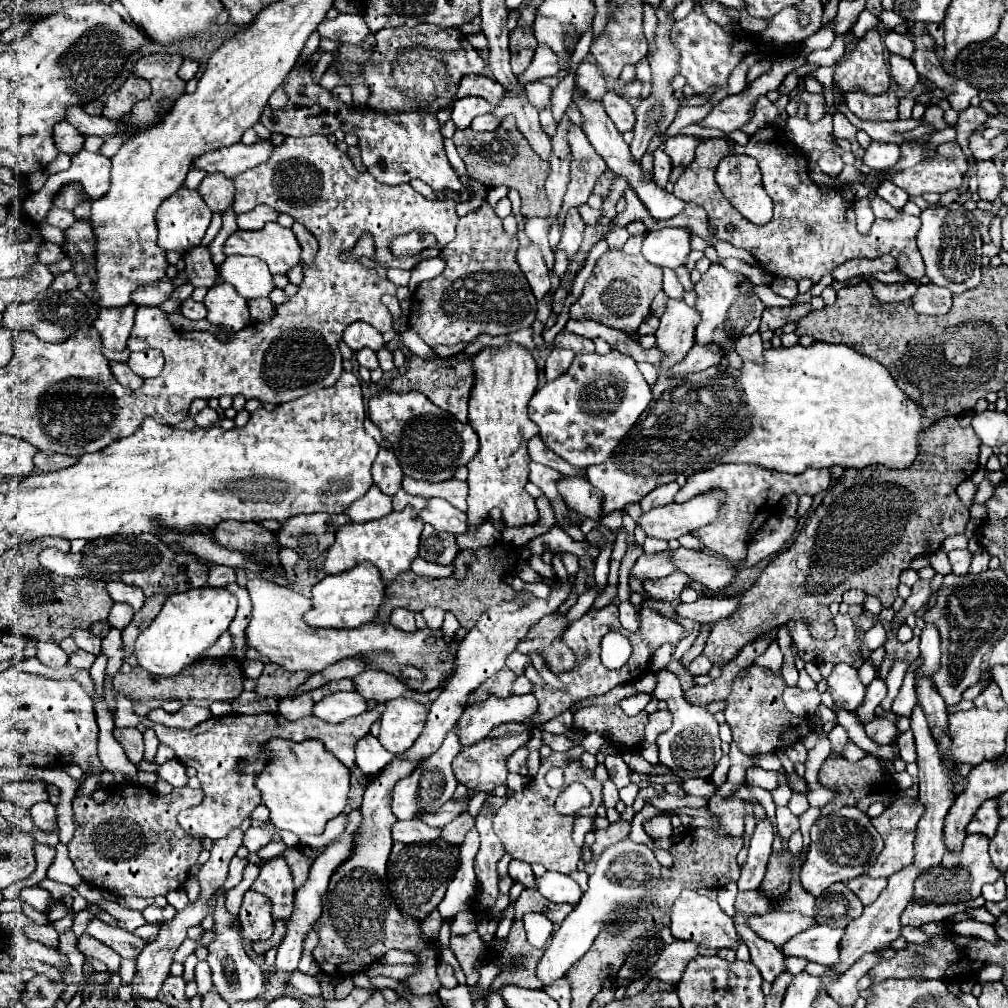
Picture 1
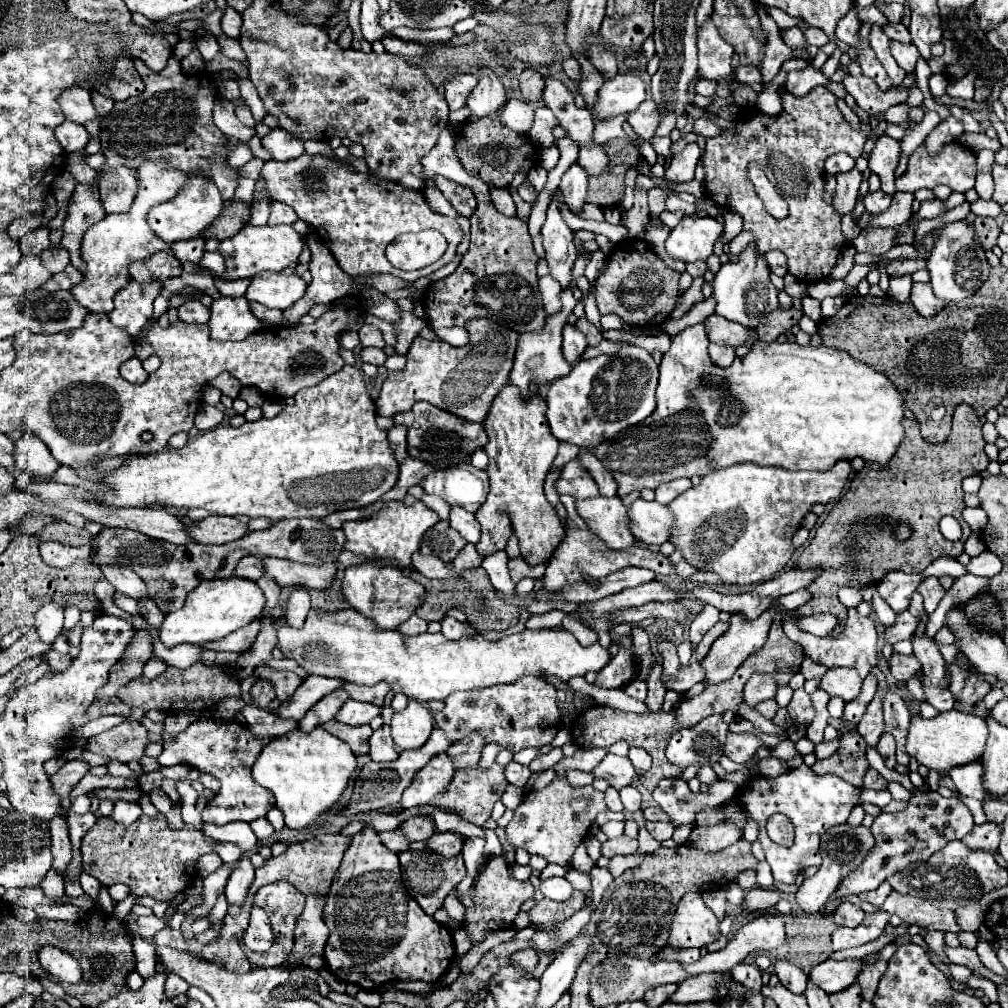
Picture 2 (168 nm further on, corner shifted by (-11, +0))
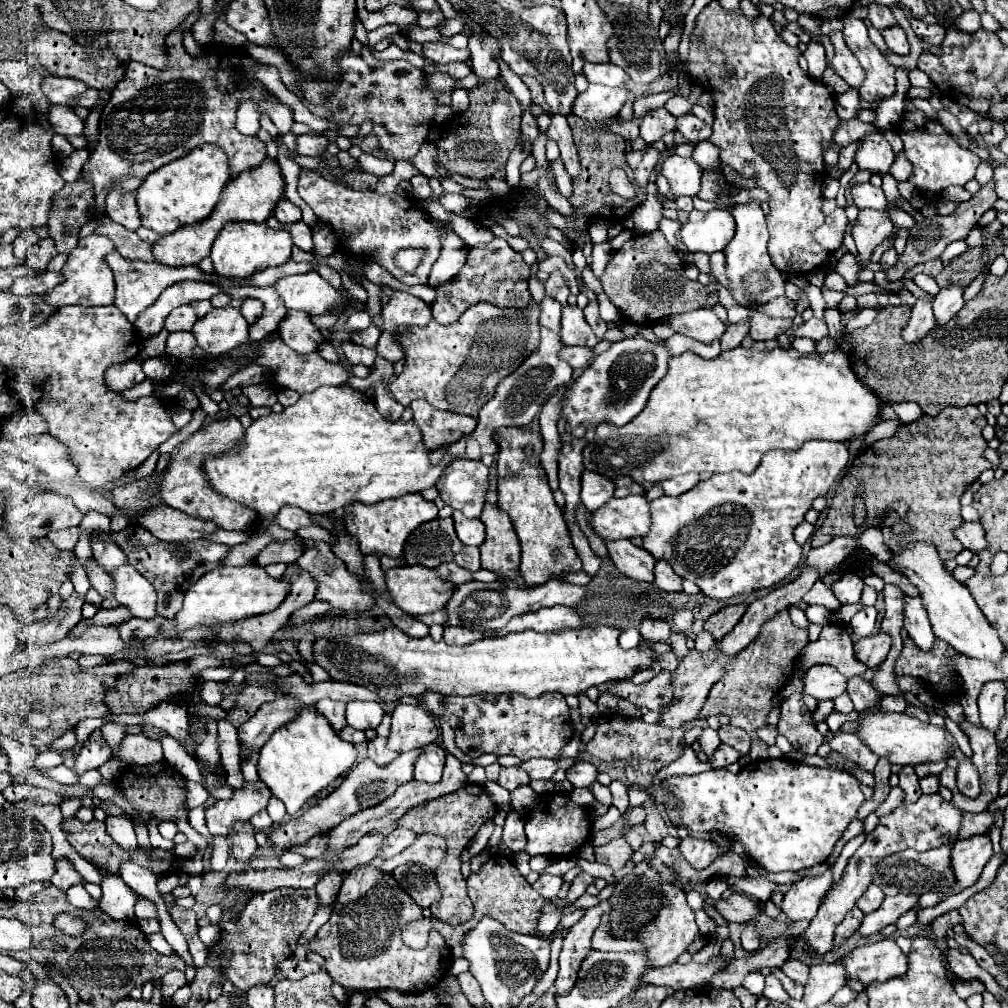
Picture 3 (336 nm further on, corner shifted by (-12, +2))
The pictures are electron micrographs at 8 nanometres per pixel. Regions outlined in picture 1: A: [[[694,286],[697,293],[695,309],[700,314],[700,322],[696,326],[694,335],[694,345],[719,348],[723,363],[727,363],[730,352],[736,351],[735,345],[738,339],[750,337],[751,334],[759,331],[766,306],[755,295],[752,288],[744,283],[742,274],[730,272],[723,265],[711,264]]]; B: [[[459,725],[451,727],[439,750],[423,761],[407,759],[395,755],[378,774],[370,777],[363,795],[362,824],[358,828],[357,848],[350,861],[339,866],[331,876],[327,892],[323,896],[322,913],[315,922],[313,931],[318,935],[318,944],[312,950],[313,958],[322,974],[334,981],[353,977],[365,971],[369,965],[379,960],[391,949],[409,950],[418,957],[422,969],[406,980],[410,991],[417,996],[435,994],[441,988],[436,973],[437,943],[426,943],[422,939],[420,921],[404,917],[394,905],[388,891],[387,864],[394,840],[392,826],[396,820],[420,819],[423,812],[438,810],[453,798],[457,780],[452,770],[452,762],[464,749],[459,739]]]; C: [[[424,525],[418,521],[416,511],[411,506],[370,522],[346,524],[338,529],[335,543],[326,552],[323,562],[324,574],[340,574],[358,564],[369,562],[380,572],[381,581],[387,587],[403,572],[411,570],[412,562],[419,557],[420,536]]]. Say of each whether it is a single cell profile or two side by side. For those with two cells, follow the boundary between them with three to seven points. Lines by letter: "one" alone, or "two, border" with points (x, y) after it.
A: one
B: two, border (420, 761), (411, 773), (401, 777), (392, 788), (391, 810), (396, 819)
C: one

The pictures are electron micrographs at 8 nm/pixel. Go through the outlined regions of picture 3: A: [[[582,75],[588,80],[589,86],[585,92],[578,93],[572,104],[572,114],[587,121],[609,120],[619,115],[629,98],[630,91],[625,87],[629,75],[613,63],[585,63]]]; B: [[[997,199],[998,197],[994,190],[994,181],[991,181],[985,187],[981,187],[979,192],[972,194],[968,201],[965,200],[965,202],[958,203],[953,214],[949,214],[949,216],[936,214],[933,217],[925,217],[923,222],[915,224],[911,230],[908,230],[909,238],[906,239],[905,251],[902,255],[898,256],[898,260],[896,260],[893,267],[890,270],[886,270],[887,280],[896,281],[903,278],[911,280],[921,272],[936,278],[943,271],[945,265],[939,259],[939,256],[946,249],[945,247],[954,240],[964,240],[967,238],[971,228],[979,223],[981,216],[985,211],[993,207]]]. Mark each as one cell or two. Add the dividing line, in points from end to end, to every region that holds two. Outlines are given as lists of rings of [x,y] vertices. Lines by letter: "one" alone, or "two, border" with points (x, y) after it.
A: two, border (589, 83), (607, 85), (624, 87)
B: two, border (938, 258), (935, 257), (917, 263), (903, 274), (904, 277)

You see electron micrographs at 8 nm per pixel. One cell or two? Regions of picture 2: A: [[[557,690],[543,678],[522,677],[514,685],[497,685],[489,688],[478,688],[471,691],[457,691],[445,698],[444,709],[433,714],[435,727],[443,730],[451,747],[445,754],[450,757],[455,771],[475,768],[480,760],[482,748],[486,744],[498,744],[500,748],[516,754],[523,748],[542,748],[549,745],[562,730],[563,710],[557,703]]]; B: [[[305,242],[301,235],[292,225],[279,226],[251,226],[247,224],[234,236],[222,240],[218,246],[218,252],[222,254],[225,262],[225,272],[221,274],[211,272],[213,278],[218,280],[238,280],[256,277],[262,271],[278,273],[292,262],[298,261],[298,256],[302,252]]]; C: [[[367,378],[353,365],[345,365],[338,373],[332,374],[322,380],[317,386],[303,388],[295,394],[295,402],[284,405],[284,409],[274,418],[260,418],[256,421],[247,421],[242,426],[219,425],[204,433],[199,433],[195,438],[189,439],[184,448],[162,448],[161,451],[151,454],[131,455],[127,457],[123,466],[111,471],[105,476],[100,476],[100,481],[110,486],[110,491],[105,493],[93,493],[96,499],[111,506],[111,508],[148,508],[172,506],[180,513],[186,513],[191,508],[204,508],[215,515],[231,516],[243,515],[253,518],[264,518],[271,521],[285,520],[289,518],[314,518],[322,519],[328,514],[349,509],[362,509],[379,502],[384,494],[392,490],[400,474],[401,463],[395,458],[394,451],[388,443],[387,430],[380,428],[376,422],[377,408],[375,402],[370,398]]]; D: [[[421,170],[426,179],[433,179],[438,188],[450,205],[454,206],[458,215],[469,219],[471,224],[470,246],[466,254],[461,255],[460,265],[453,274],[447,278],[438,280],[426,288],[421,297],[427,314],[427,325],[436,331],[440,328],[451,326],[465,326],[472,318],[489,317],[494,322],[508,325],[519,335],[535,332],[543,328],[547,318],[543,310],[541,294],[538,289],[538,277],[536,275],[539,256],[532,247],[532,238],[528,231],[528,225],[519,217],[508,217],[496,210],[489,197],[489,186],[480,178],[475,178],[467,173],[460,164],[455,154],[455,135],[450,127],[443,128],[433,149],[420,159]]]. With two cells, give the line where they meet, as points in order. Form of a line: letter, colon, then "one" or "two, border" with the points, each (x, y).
A: two, border (485, 744), (479, 735), (480, 733), (475, 731), (451, 745)
B: one
C: one
D: two, border (432, 178), (436, 175), (441, 175), (469, 188), (476, 201), (476, 209), (469, 219)

